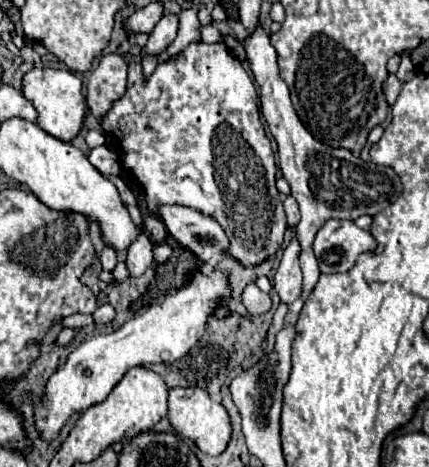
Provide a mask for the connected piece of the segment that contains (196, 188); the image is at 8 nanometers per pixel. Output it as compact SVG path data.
M224 42L190 44L174 58L160 62L150 76L144 76L140 62L128 62L126 92L112 102L112 108L98 118L98 124L104 134L120 140L122 166L144 186L150 214L156 214L162 204L180 204L214 216L232 240L232 256L244 266L264 262L282 246L288 226L274 180L274 152L260 122L258 92Z

